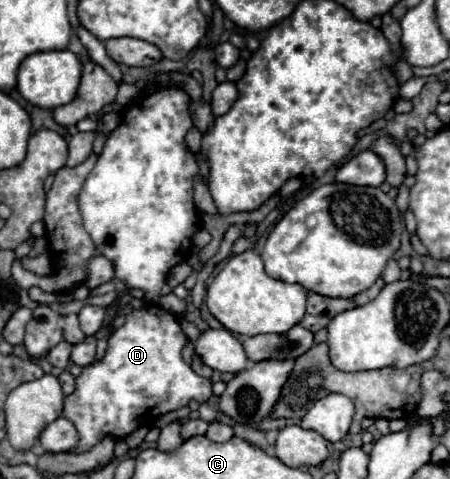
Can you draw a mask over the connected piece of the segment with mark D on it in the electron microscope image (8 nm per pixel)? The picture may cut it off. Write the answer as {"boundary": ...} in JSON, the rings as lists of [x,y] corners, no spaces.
{"boundary":[[[147,306],[127,314],[127,322],[109,338],[107,354],[103,356],[103,360],[99,364],[85,366],[81,376],[77,378],[75,392],[71,396],[65,396],[63,416],[69,418],[79,432],[79,446],[73,452],[85,452],[99,444],[103,438],[117,438],[115,434],[121,434],[121,438],[125,438],[141,426],[153,426],[163,414],[179,410],[191,400],[197,400],[199,404],[207,402],[213,396],[213,384],[209,378],[197,376],[183,360],[185,344],[187,336],[183,334],[179,320],[161,306]]]}

